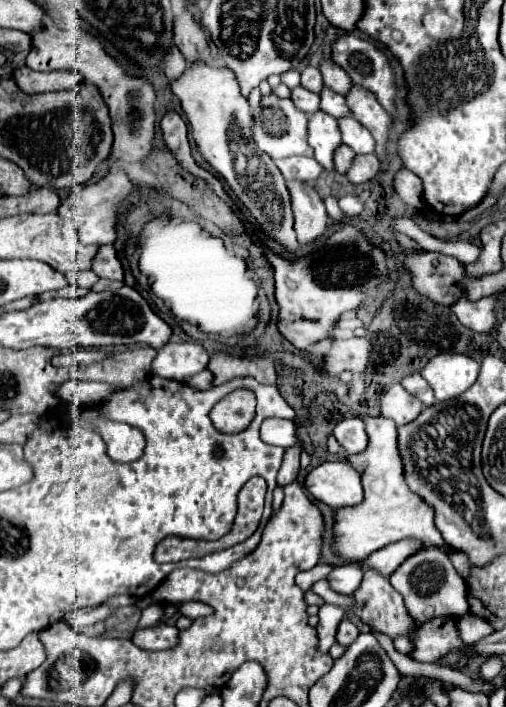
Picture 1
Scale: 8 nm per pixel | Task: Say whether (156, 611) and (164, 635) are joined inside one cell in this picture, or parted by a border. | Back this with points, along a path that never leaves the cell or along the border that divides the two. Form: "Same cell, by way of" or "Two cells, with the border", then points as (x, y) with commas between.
Two cells, with the border (137, 628), (151, 628), (157, 625), (158, 623)

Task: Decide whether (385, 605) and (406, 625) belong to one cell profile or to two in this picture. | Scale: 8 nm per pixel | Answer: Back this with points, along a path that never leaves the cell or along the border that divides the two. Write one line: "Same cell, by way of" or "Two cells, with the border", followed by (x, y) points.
Same cell, by way of (398, 625)

